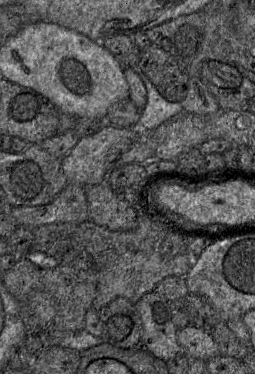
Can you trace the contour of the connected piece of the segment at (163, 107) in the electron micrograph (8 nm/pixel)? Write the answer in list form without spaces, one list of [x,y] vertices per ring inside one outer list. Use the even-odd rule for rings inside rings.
[[[138,66],[133,67],[133,69],[144,83],[147,91],[147,103],[141,110],[138,123],[131,129],[154,130],[162,123],[178,118],[184,113],[180,102],[167,101]]]

